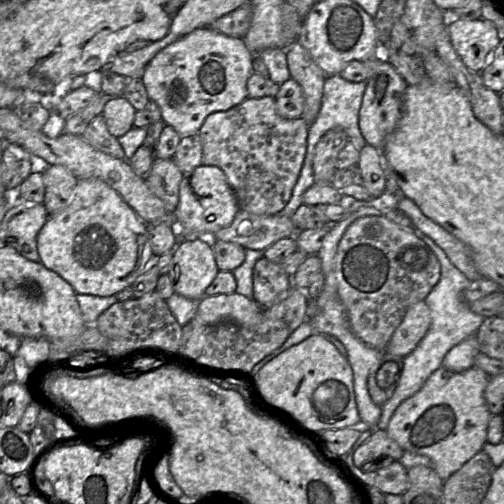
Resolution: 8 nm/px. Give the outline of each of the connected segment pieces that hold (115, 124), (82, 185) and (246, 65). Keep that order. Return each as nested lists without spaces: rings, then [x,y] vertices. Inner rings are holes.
[[[123,96],[111,97],[105,104],[102,115],[109,132],[119,138],[126,134],[134,125],[136,109]]]
[[[78,179],[74,196],[61,212],[49,215],[37,236],[43,265],[66,280],[76,293],[108,297],[134,281],[154,260],[147,224],[106,182]]]
[[[202,27],[159,51],[144,68],[140,77],[149,99],[158,105],[164,123],[173,127],[183,137],[199,134],[207,116],[229,110],[243,102],[248,97],[247,81],[253,72],[252,54],[242,38]]]

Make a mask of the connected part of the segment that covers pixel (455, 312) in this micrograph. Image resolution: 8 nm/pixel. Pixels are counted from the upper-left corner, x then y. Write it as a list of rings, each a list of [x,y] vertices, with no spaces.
[[[418,231],[417,233],[437,257],[440,263],[440,279],[424,300],[431,315],[429,330],[417,347],[403,359],[403,370],[398,385],[391,398],[381,406],[382,414],[375,428],[383,430],[386,430],[400,403],[418,392],[429,376],[441,367],[448,351],[466,338],[476,335],[485,320],[485,317],[474,313],[469,304],[463,300],[463,291],[471,281],[451,263],[446,253],[430,237]]]

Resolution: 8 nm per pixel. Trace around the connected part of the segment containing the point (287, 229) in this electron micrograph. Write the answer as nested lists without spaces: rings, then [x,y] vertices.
[[[239,210],[233,222],[212,235],[213,240],[232,242],[245,249],[261,250],[286,237],[294,237],[297,230],[290,217],[260,216]]]

